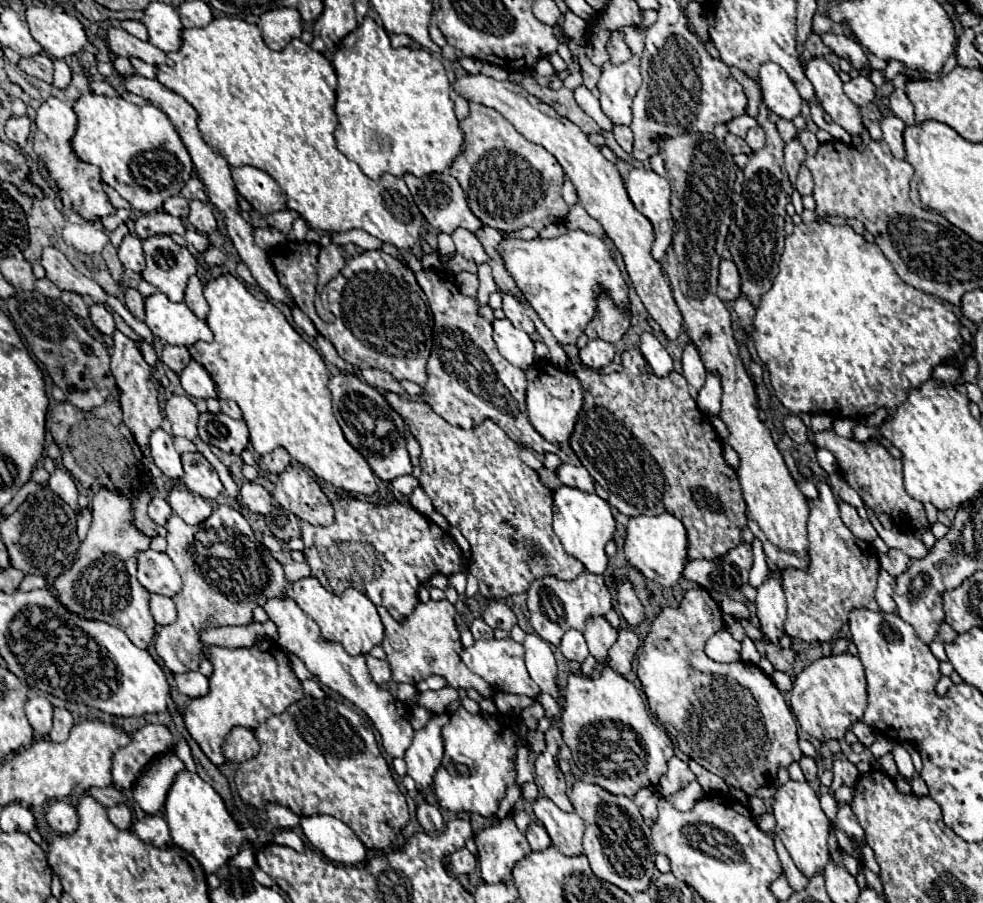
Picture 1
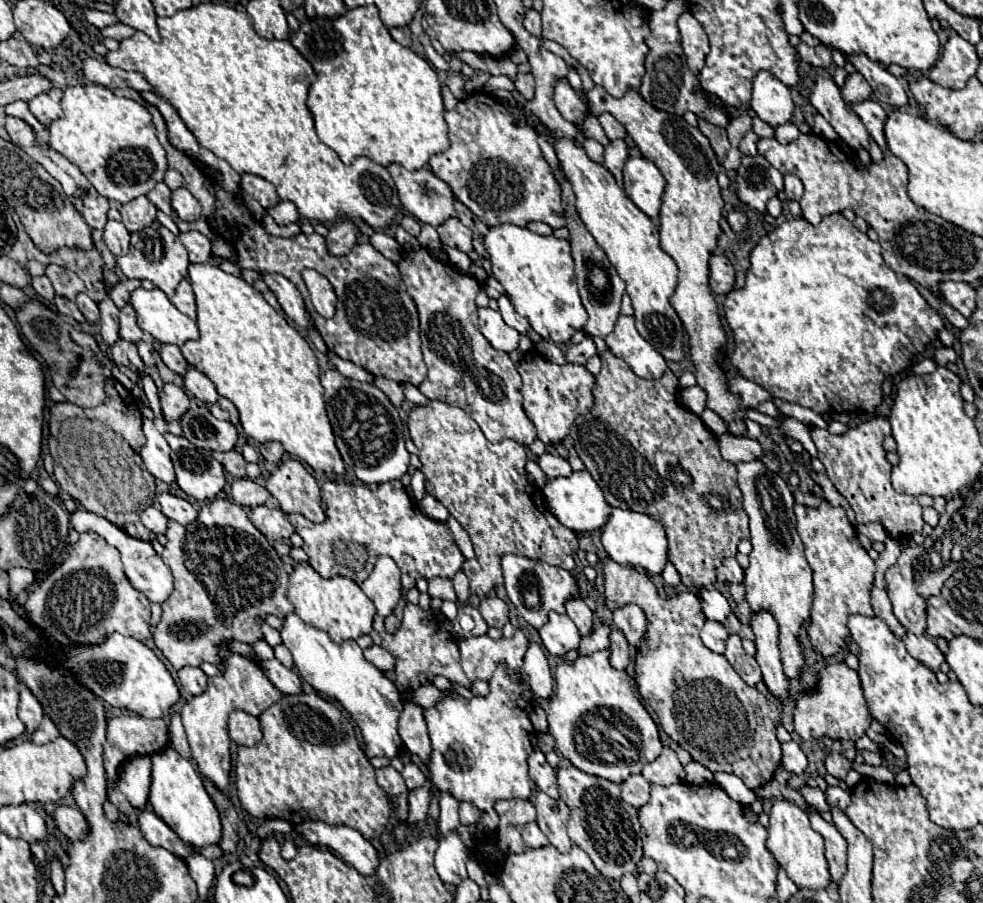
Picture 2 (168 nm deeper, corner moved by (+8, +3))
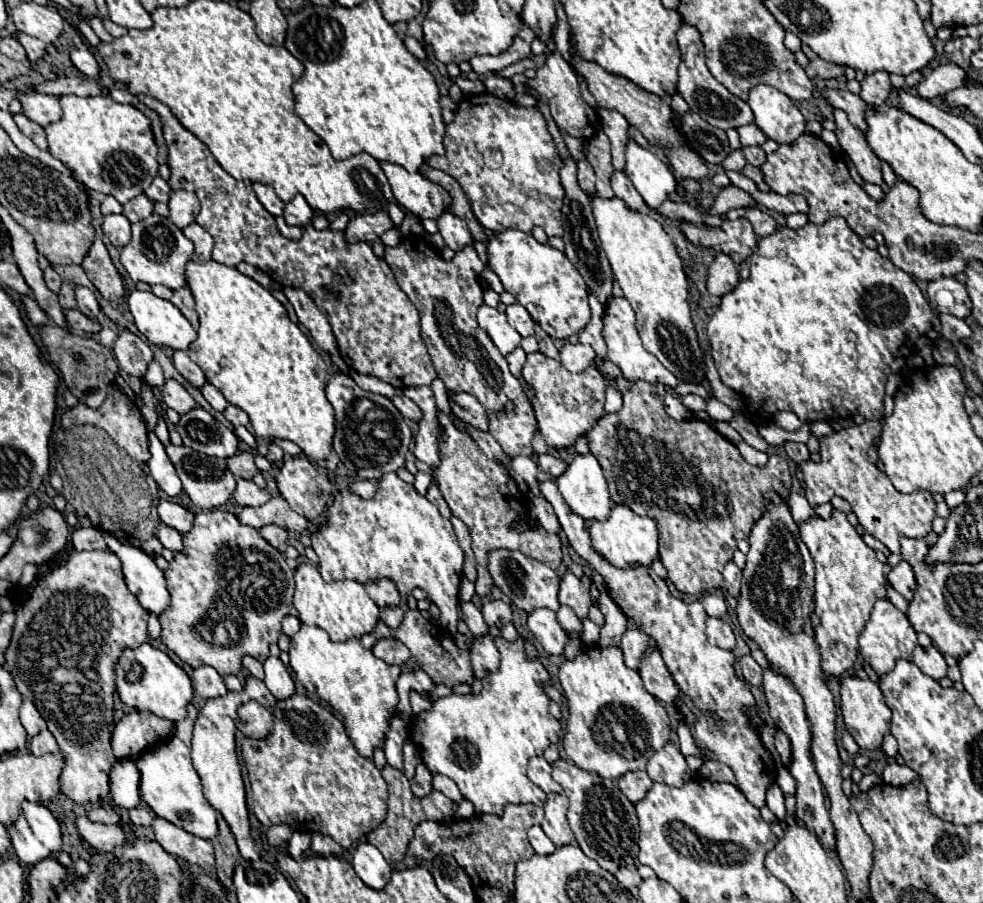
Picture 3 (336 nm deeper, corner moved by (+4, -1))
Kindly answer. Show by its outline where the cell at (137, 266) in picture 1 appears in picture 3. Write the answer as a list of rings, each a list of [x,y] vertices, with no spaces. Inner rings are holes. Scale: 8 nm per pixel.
[[[107,215],[103,219],[103,233],[117,249],[123,249],[131,241],[131,223],[125,215]]]

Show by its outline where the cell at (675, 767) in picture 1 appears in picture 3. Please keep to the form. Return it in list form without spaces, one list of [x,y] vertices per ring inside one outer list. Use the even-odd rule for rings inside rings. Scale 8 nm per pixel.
[[[667,743],[661,751],[657,751],[647,761],[647,775],[653,781],[673,785],[673,787],[681,787],[693,779],[693,771],[687,767],[685,757],[671,743]]]

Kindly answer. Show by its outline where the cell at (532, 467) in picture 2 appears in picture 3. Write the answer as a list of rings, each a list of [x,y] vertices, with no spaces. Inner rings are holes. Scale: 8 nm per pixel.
[[[545,479],[539,483],[541,495],[553,505],[559,523],[571,543],[571,547],[587,559],[593,569],[605,579],[607,591],[611,599],[619,605],[619,609],[637,621],[641,631],[651,635],[657,641],[657,647],[663,655],[663,661],[667,665],[667,671],[675,685],[679,687],[679,697],[675,701],[675,707],[681,715],[681,721],[689,725],[691,735],[701,749],[703,759],[719,761],[727,767],[731,767],[737,787],[743,791],[743,795],[755,805],[765,805],[765,791],[769,785],[775,783],[777,767],[771,753],[765,749],[757,727],[751,723],[747,707],[757,709],[757,701],[753,693],[749,691],[749,685],[741,681],[733,671],[733,653],[713,647],[705,639],[705,621],[707,613],[699,601],[685,603],[681,599],[675,599],[665,581],[653,575],[649,567],[629,567],[629,569],[617,569],[613,567],[603,555],[599,555],[593,545],[589,531],[585,527],[585,521],[581,517],[573,517],[569,509],[565,509],[565,501],[561,501],[561,493],[553,479]]]

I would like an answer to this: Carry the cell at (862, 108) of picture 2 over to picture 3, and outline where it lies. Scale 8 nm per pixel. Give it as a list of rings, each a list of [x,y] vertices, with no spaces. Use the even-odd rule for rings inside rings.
[[[827,89],[825,91],[825,97],[827,101],[837,107],[837,109],[843,109],[847,115],[849,115],[849,121],[861,129],[863,133],[867,133],[867,121],[865,121],[865,115],[867,111],[873,109],[873,105],[865,103],[859,95],[853,95],[849,91],[841,91],[841,89]]]

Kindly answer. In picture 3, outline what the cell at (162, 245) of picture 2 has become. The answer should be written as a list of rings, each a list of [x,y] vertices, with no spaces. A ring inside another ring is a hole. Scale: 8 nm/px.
[[[153,213],[151,217],[133,223],[133,237],[131,243],[121,251],[121,263],[135,283],[137,281],[145,281],[149,285],[161,283],[175,291],[187,285],[185,265],[189,263],[191,255],[193,255],[193,243],[183,235],[183,231],[171,219]]]

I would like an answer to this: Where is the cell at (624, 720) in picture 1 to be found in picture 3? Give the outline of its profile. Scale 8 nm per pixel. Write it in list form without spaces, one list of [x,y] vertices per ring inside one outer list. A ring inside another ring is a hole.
[[[619,647],[587,649],[573,661],[559,667],[559,683],[565,695],[565,735],[563,749],[567,757],[583,771],[597,773],[599,777],[619,779],[627,771],[643,771],[647,759],[669,741],[669,717],[657,699],[645,691],[637,671],[627,669]]]

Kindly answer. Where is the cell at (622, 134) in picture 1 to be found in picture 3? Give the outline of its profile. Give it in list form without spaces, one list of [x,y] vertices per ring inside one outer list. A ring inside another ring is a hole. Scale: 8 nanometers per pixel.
[[[599,109],[599,119],[601,119],[601,127],[605,131],[605,135],[611,141],[611,149],[613,149],[613,167],[615,169],[623,169],[625,167],[625,155],[623,155],[623,147],[627,141],[627,129],[629,123],[627,119],[617,113],[617,111],[609,111],[609,109]]]

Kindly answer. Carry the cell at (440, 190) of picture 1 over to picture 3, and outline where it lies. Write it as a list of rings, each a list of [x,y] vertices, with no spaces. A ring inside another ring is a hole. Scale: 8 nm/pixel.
[[[381,161],[381,167],[391,183],[397,203],[419,219],[437,221],[451,207],[449,193],[421,173],[407,173],[401,165],[387,161]]]

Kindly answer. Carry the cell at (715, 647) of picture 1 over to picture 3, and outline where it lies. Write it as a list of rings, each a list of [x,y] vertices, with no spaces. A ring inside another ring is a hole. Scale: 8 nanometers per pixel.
[[[713,617],[707,619],[707,641],[727,651],[735,649],[735,635],[723,619],[713,619]]]

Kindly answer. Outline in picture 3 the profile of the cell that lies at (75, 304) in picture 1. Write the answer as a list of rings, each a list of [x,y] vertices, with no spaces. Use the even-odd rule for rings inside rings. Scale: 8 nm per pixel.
[[[65,309],[65,319],[67,319],[67,327],[71,331],[85,331],[85,333],[99,333],[101,325],[97,321],[91,321],[89,317],[85,317],[79,309]]]

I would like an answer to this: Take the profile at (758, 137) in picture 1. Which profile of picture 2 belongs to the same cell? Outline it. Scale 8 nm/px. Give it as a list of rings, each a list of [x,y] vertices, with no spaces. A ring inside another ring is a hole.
[[[749,131],[749,133],[741,139],[741,143],[739,143],[739,151],[741,151],[743,155],[755,157],[755,155],[757,155],[757,141],[759,141],[759,137],[757,137],[753,131]]]

